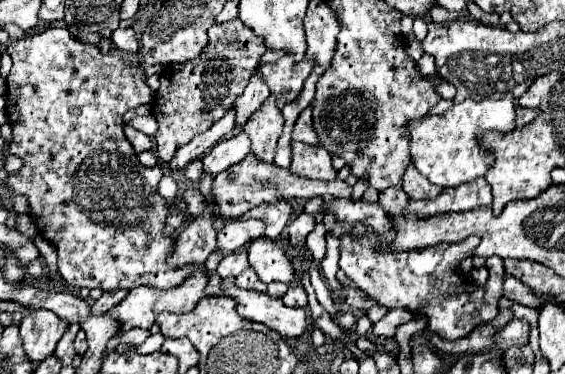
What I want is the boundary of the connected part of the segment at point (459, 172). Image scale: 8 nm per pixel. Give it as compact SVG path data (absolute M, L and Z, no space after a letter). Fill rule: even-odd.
M504 96L502 100L482 100L482 102L474 102L468 98L462 104L454 104L444 114L412 120L408 122L412 162L422 176L426 176L432 184L438 184L442 188L472 182L484 176L494 162L492 154L480 148L480 140L484 132L514 130L516 128L514 118L516 118L514 98Z

